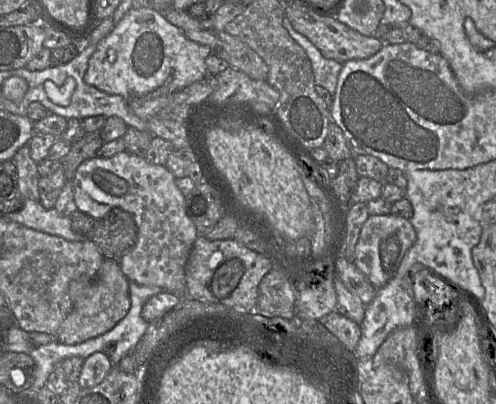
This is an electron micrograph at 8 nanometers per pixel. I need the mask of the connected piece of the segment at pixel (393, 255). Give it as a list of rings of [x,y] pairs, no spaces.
[[[392,214],[370,215],[362,226],[354,263],[375,288],[385,286],[396,274],[407,250],[416,241],[410,220]]]

